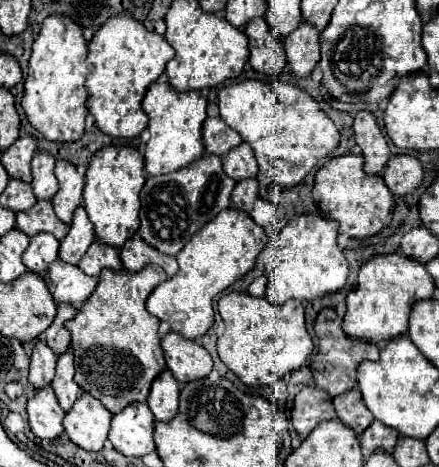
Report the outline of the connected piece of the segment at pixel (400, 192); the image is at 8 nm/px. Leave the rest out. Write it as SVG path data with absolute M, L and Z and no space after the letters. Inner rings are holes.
M391 156L383 180L395 198L405 198L423 182L421 162L415 156Z

